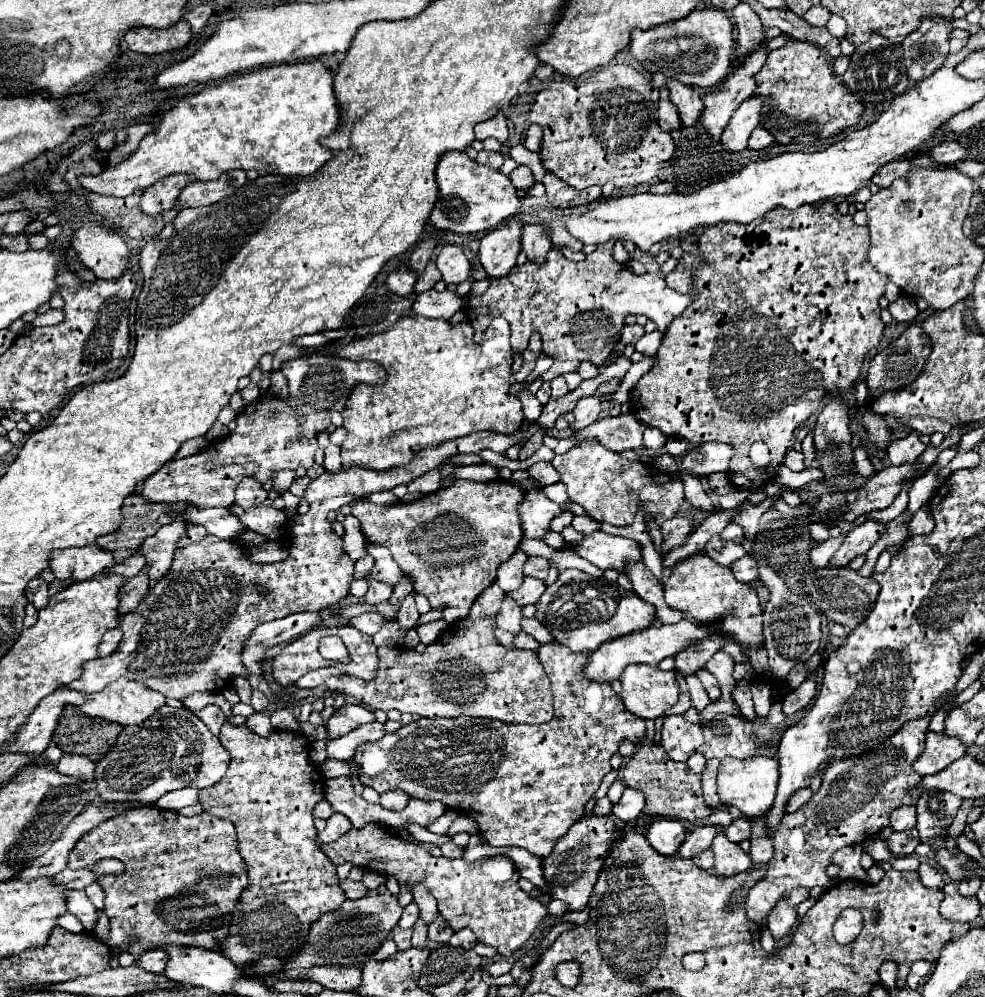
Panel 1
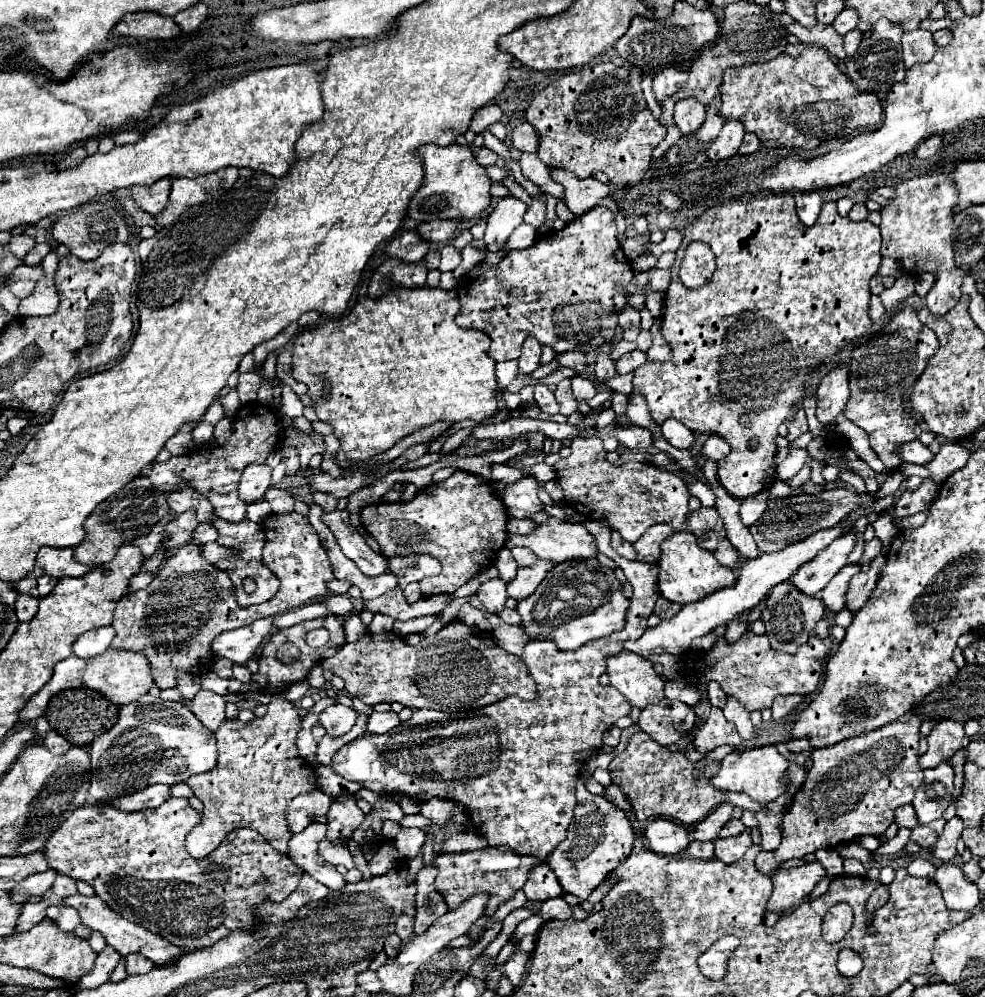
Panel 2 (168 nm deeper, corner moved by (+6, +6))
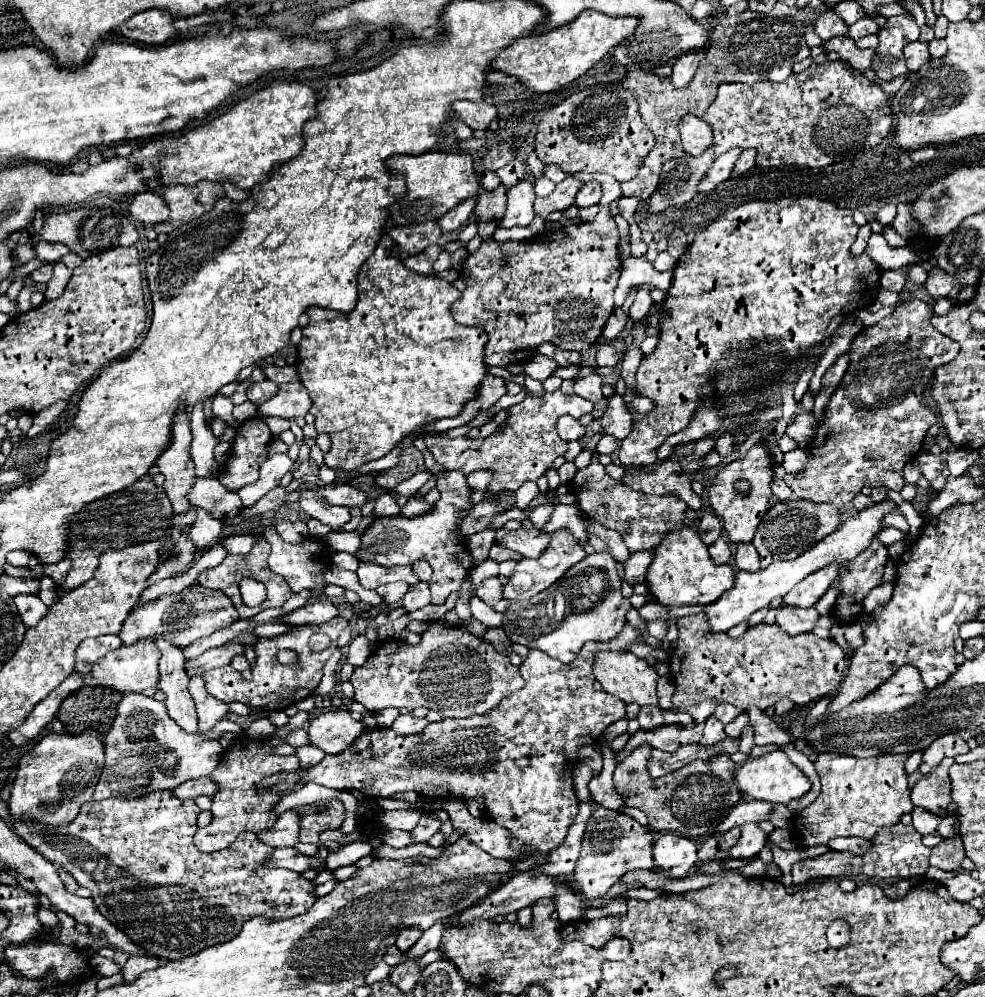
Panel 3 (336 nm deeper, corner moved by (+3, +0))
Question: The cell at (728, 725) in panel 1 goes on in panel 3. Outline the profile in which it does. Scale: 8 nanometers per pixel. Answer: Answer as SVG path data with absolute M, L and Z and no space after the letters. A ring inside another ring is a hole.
M714 715L704 723L704 735L700 739L700 745L714 745L718 741L726 739L726 733L724 733L724 723L718 721Z

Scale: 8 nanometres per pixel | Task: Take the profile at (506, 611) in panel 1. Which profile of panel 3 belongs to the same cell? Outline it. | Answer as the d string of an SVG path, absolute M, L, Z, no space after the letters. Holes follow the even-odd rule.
M492 577L492 579L486 579L478 589L476 589L476 595L490 607L494 607L504 595L502 595L502 583L498 581L498 577Z

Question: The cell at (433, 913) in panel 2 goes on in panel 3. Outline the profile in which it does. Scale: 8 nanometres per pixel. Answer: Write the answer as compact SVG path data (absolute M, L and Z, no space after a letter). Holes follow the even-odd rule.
M436 921L430 929L426 929L422 933L422 937L414 943L414 947L408 951L410 957L422 957L426 951L440 947L440 939L442 939L442 931L444 931L444 923Z

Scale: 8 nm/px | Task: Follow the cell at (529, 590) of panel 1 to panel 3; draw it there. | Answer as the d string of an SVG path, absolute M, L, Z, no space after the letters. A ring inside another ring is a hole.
M560 529L554 533L552 543L548 545L548 549L534 561L520 561L516 563L516 571L512 577L508 577L508 583L504 585L504 597L508 601L522 601L522 599L530 599L534 595L538 595L540 591L548 589L556 579L560 579L572 565L576 565L578 561L582 561L586 557L584 549L580 547L578 539L572 537L570 531Z

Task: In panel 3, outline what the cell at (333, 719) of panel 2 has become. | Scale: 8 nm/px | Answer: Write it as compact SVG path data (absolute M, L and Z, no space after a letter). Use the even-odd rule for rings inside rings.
M344 709L320 713L310 721L308 727L312 745L320 747L324 753L344 751L362 731L364 725L352 719L350 713Z

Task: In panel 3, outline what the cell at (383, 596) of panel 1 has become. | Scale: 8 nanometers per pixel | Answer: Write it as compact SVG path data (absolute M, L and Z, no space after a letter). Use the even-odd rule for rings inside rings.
M402 581L386 583L386 585L378 587L378 595L384 599L384 603L386 603L388 607L396 607L396 605L400 605L400 601L402 601L402 597L406 595L408 587L410 587L410 585L408 585L408 583L402 583Z

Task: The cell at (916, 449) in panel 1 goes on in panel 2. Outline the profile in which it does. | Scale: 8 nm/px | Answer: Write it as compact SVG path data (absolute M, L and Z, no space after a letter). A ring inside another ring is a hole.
M919 439L911 441L911 443L903 443L899 445L899 455L903 461L915 463L915 465L927 465L935 455L929 451L927 445L923 445Z

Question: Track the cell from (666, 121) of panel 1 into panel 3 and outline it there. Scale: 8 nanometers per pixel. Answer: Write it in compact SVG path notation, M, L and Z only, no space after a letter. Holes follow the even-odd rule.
M700 48L689 51L676 59L670 77L670 81L672 81L672 85L674 85L676 89L682 89L684 85L690 83L690 79L695 75L705 55L705 49Z

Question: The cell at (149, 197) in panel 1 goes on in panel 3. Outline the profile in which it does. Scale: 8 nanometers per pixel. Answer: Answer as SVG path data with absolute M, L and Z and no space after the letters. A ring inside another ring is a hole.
M152 191L152 193L134 195L134 199L130 203L130 213L136 221L140 221L144 225L154 225L154 223L164 221L170 211L168 211L168 205L162 199L162 195Z

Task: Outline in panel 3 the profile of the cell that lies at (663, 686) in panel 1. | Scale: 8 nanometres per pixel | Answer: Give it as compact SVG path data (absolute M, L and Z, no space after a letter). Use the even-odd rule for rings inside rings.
M598 653L594 675L606 693L614 693L624 703L658 705L656 669L632 653Z

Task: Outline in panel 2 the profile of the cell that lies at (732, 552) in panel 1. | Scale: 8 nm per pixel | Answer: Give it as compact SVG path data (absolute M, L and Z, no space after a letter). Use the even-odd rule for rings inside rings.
M701 507L689 515L689 529L697 537L699 547L715 551L719 541L725 539L725 527L715 507Z

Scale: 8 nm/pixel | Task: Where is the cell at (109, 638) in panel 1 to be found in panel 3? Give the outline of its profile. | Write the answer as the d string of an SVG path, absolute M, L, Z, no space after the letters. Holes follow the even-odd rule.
M102 635L102 637L94 637L94 639L84 639L78 645L76 651L76 671L80 673L88 673L90 667L104 657L108 651L114 651L122 645L118 635Z

